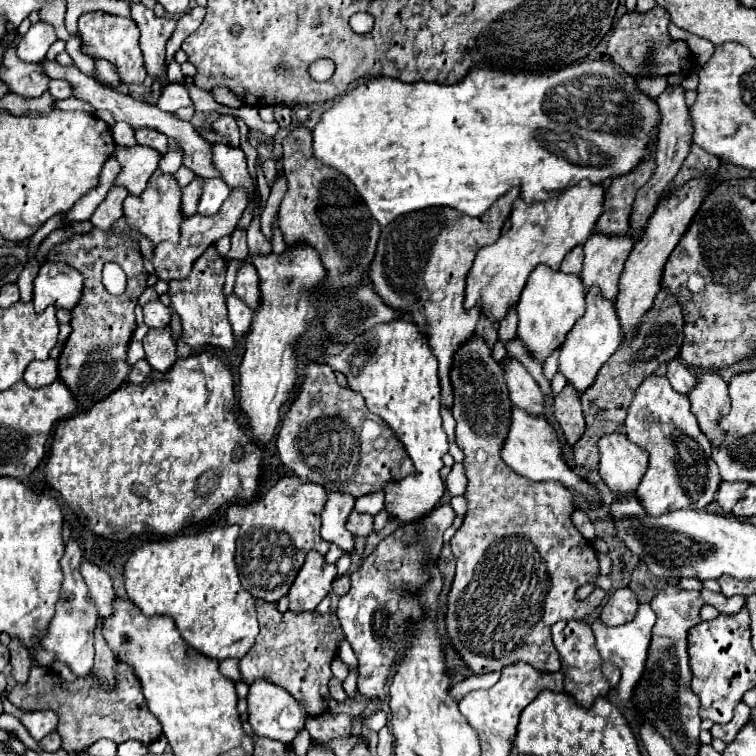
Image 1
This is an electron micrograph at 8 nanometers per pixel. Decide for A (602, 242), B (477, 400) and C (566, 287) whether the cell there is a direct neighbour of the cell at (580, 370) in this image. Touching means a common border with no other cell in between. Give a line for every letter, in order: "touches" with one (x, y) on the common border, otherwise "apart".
A: touches (601, 292)
B: apart
C: touches (578, 317)

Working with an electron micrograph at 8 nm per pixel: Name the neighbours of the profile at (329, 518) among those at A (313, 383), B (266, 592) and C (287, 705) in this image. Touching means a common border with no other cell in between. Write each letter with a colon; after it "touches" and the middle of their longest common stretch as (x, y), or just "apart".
A: touches (342, 491)
B: touches (320, 521)
C: apart

